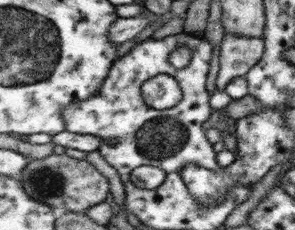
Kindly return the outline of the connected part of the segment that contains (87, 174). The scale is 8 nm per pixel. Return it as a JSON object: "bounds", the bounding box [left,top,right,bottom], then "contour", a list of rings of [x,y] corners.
{"bounds":[17,153,109,213],"contour":[[[53,153],[41,160],[28,159],[23,173],[17,176],[17,179],[22,182],[30,197],[53,208],[66,208],[77,213],[83,213],[88,208],[105,202],[109,194],[107,177],[98,172],[86,159],[75,160],[66,154],[58,156]]]}

